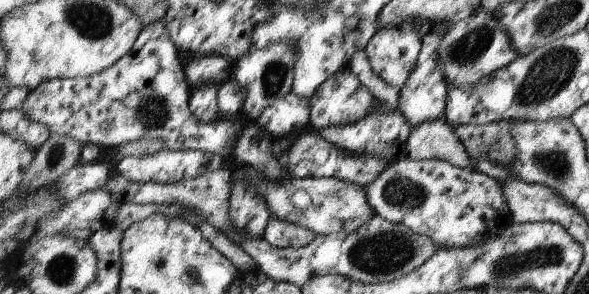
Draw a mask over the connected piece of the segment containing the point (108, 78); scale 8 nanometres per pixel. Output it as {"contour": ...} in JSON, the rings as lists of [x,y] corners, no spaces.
{"contour":[[[163,20],[147,27],[136,43],[135,49],[112,68],[95,77],[47,81],[38,89],[30,91],[21,108],[29,118],[49,126],[53,134],[71,136],[85,146],[90,143],[114,150],[116,146],[121,148],[142,139],[163,138],[170,150],[192,149],[203,152],[207,156],[217,155],[223,159],[225,165],[228,158],[233,157],[234,147],[241,137],[245,120],[236,119],[232,122],[220,117],[214,122],[200,122],[197,118],[191,118],[192,113],[189,112],[190,108],[187,108],[187,98],[189,98],[189,86],[185,82],[183,62],[169,27]]]}

